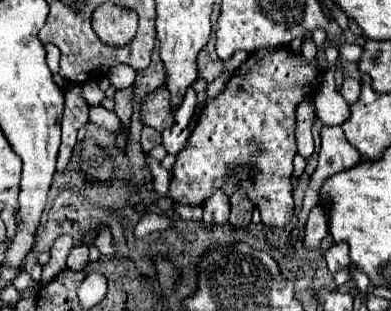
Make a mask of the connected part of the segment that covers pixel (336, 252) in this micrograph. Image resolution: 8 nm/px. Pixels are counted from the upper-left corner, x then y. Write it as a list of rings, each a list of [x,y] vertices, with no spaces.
[[[345,243],[341,245],[331,245],[331,249],[325,253],[327,267],[335,275],[341,269],[351,269],[351,259],[349,259],[349,249]]]

